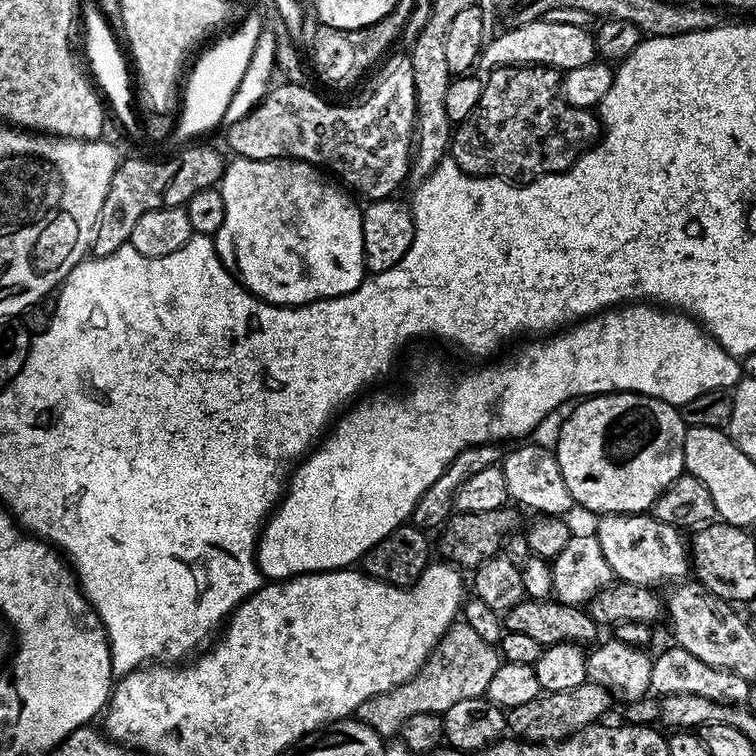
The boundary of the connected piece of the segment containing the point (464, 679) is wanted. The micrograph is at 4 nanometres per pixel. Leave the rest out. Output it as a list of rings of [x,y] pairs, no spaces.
[[[453,622],[432,648],[424,664],[406,682],[385,692],[374,694],[362,702],[354,713],[360,723],[373,728],[381,738],[392,738],[403,729],[404,723],[414,714],[446,713],[465,698],[478,698],[487,693],[490,678],[500,669],[502,657],[497,645],[488,644],[486,638],[470,630],[463,622]]]

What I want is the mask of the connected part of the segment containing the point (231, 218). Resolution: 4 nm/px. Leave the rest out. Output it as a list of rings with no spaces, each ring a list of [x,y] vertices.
[[[281,158],[279,160],[241,160],[233,159],[225,167],[224,177],[219,182],[222,202],[224,203],[224,217],[222,226],[215,234],[216,253],[220,255],[220,260],[225,268],[248,289],[252,295],[267,304],[278,304],[281,306],[295,306],[297,304],[312,304],[316,300],[327,300],[329,296],[341,296],[347,292],[352,292],[366,278],[366,265],[364,262],[364,239],[362,238],[362,212],[356,204],[347,196],[339,183],[331,184],[327,180],[329,177],[317,165],[310,164],[306,160],[294,160],[291,158]]]

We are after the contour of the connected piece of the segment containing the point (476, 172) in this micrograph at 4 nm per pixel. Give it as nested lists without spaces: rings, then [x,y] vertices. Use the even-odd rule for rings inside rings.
[[[521,66],[518,68],[494,68],[487,73],[484,80],[482,98],[478,106],[470,115],[455,125],[452,139],[450,141],[450,156],[462,171],[468,172],[471,176],[491,176],[503,178],[509,182],[531,182],[537,176],[548,176],[551,172],[567,172],[581,152],[587,152],[589,148],[597,143],[602,132],[602,125],[595,115],[587,108],[574,108],[564,99],[562,92],[562,76],[555,68],[543,66]]]

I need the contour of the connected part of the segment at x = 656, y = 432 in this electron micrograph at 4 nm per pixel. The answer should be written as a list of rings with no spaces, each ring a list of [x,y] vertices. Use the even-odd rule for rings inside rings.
[[[605,392],[581,399],[566,418],[554,449],[573,501],[588,512],[644,514],[684,472],[686,425],[681,409],[640,392]]]

